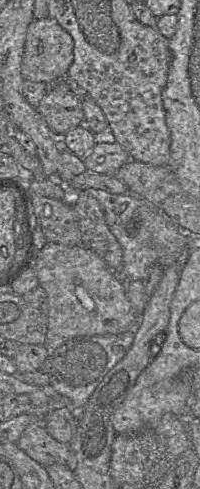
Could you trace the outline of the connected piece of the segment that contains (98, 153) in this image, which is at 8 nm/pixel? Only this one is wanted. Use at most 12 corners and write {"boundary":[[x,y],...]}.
{"boundary":[[116,141],[99,142],[83,159],[88,171],[114,175],[131,160]]}

